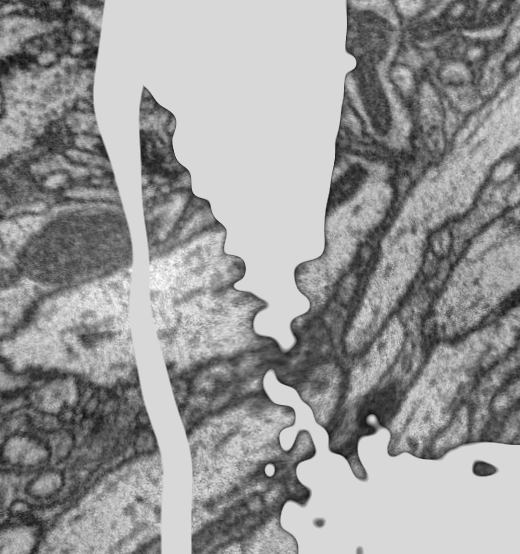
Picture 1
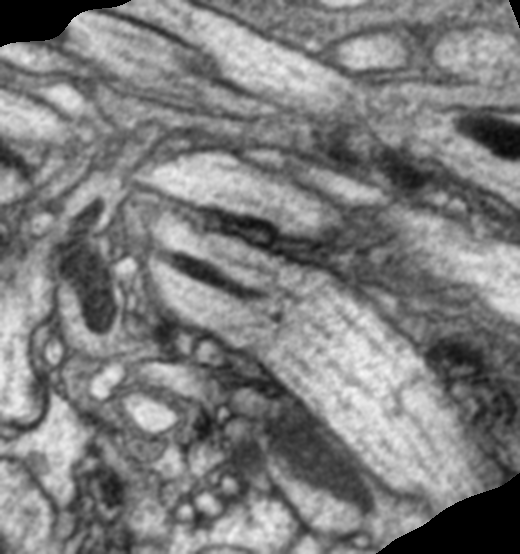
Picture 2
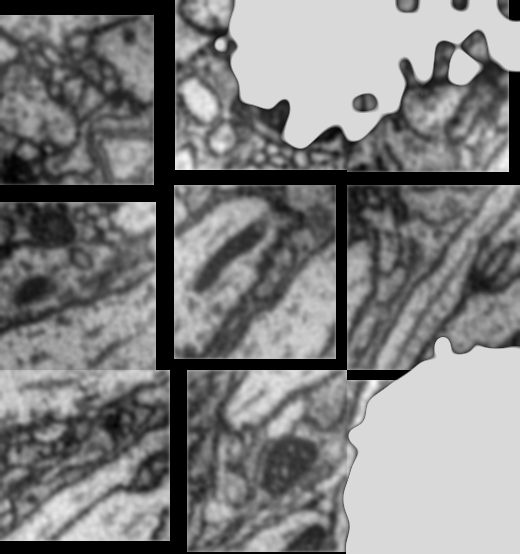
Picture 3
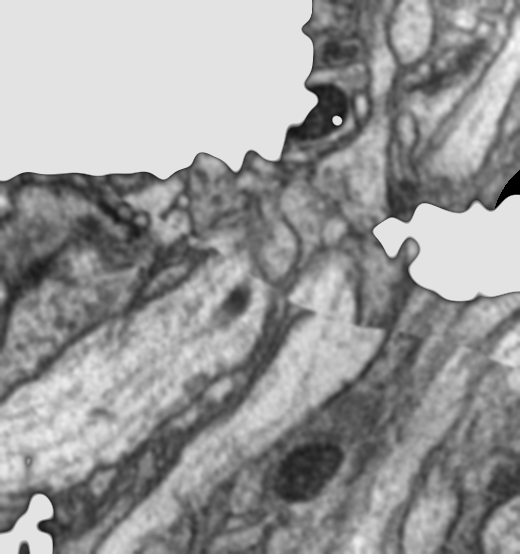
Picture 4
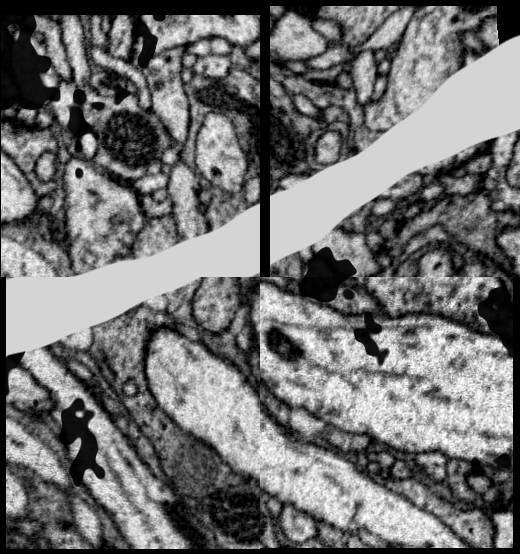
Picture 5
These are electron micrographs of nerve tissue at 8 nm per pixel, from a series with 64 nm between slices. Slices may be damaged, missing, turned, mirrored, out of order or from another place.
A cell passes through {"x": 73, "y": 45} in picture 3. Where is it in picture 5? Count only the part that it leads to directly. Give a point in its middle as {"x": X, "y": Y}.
{"x": 332, "y": 32}

